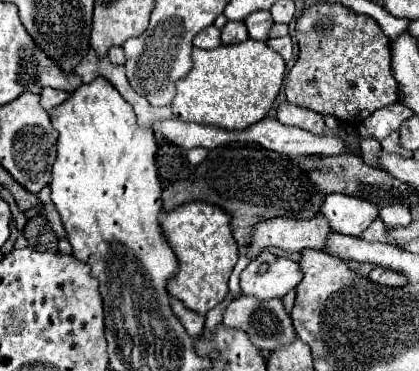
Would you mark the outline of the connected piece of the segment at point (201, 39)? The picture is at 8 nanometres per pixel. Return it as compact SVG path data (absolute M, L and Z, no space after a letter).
M210 25L206 29L202 29L196 37L194 37L194 47L200 49L212 49L220 45L220 29L216 25Z

